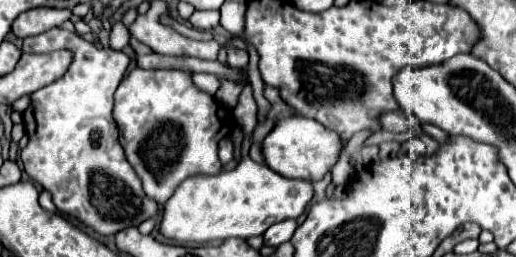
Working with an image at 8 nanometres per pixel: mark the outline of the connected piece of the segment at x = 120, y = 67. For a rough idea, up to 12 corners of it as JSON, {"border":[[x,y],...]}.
{"border":[[62,27],[72,53],[30,93],[24,171],[100,235],[158,211],[118,143],[130,57]]}

